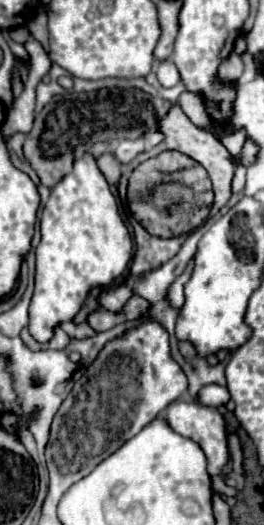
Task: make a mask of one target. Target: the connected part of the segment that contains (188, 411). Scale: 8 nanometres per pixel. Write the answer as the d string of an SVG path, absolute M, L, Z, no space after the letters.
M176 400L166 408L164 414L168 426L178 432L184 438L194 440L202 452L206 454L208 460L208 474L210 476L218 476L228 460L228 448L226 448L226 430L224 430L224 418L216 408L210 406L202 406L200 402L184 402L184 400Z

